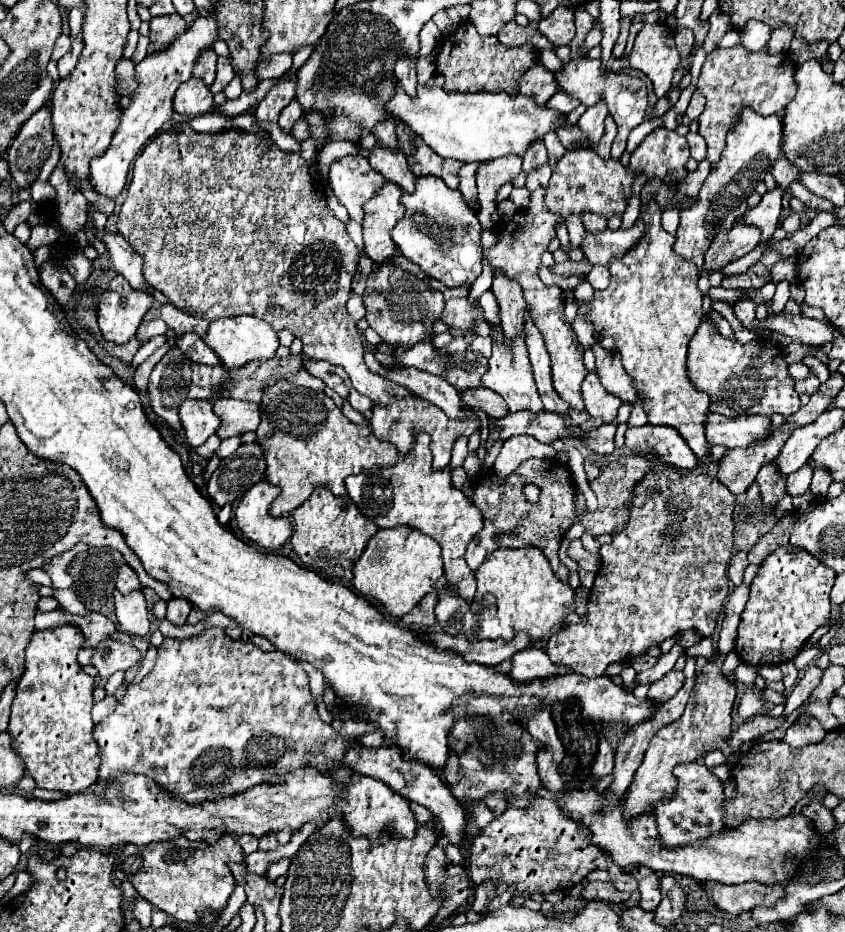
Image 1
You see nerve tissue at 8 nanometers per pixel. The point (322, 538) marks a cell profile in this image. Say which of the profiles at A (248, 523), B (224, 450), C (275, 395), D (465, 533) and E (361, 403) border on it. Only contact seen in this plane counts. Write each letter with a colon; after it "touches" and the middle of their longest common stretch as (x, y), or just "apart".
A: touches (292, 525)
B: apart
C: touches (311, 493)
D: touches (361, 511)
E: apart

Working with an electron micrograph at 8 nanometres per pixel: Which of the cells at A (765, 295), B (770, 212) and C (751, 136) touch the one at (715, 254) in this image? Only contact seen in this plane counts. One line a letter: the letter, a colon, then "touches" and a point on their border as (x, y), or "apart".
A: apart
B: touches (756, 227)
C: touches (711, 243)

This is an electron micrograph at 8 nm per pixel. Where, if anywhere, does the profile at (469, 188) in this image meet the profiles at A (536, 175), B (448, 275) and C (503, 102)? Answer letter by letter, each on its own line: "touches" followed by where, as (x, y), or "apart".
A: apart
B: touches (465, 203)
C: touches (472, 161)

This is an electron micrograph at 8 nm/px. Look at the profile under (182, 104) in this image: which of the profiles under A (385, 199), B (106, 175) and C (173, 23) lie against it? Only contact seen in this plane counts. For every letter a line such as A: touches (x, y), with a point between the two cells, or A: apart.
A: apart
B: touches (176, 92)
C: apart

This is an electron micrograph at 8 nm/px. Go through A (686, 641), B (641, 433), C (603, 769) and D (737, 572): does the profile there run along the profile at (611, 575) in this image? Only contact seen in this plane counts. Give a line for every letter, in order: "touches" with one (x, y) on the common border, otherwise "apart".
A: touches (688, 630)
B: touches (668, 465)
C: apart
D: touches (727, 571)

